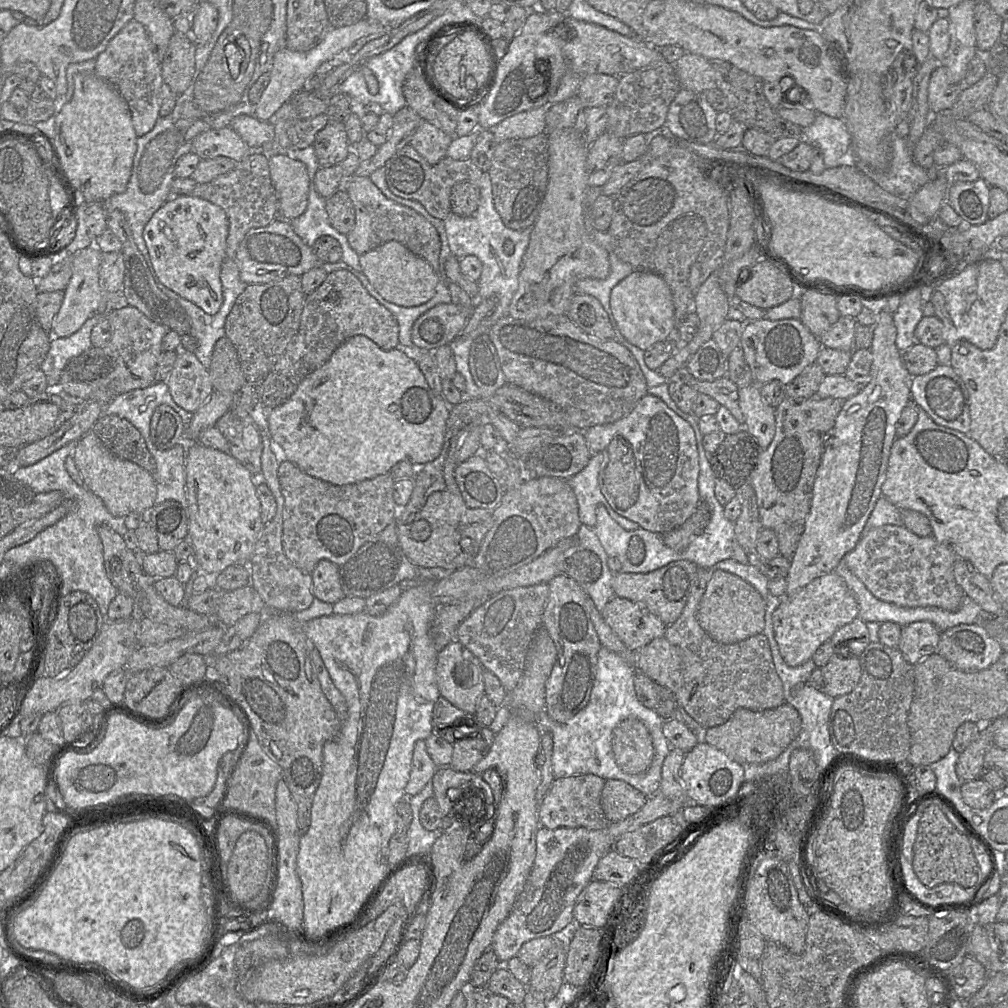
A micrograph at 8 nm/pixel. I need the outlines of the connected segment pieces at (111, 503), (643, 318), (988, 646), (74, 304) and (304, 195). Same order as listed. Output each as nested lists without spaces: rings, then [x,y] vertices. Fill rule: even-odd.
[[[90,431],[77,441],[73,456],[84,487],[103,501],[111,515],[125,517],[133,512],[148,512],[155,505],[157,489],[153,475],[139,465],[113,455],[94,432]]]
[[[634,271],[612,289],[610,306],[621,334],[628,342],[643,351],[656,343],[675,337],[675,308],[671,290],[657,273]]]
[[[974,623],[943,631],[936,653],[959,670],[977,672],[993,665],[1003,649],[979,623]]]
[[[96,246],[78,250],[72,255],[72,277],[64,290],[65,295],[61,308],[53,319],[50,331],[54,338],[71,336],[96,313],[103,296],[103,290],[99,284],[101,261],[102,252]]]
[[[276,154],[269,159],[270,177],[273,183],[279,207],[279,216],[288,221],[302,215],[308,205],[310,180],[306,166],[289,154]]]

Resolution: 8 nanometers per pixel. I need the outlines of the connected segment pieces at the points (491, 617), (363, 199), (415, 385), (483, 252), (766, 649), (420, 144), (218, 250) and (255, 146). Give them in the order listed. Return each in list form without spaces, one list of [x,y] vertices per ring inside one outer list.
[[[547,584],[517,587],[497,593],[476,608],[456,629],[455,639],[492,672],[507,692],[520,683],[531,641],[542,626],[542,615],[549,598]]]
[[[354,175],[347,178],[342,188],[349,195],[355,210],[355,224],[347,234],[347,239],[357,254],[362,255],[390,240],[395,240],[426,260],[440,275],[441,240],[433,224],[412,208],[388,199],[369,176]]]
[[[355,335],[342,343],[324,365],[306,376],[287,402],[269,411],[268,431],[271,439],[283,449],[286,460],[294,463],[303,472],[333,485],[347,485],[389,473],[391,468],[400,461],[420,467],[436,459],[443,446],[450,409],[442,395],[435,394],[429,387],[414,354],[406,353],[399,348],[383,350],[368,337]]]
[[[483,172],[480,180],[480,202],[476,212],[468,217],[451,213],[445,220],[445,229],[452,255],[461,259],[474,255],[482,262],[482,273],[478,280],[478,299],[496,297],[497,304],[493,313],[484,318],[478,327],[468,335],[458,335],[451,341],[456,372],[465,379],[464,398],[480,398],[480,389],[475,384],[469,369],[469,353],[473,340],[481,334],[488,334],[490,328],[501,318],[509,315],[509,305],[518,288],[520,267],[529,244],[533,226],[524,230],[513,230],[505,226],[494,204],[492,184],[488,172]]]
[[[699,567],[695,585],[680,617],[668,626],[664,633],[664,637],[682,653],[682,686],[674,694],[675,698],[704,729],[724,724],[739,708],[763,711],[776,708],[785,703],[783,684],[773,663],[769,641],[763,633],[734,644],[722,644],[712,639],[700,626],[697,619],[698,607],[712,575],[712,570],[712,568]]]
[[[423,120],[410,140],[410,144],[430,164],[436,164],[447,157],[453,137],[445,133],[438,125]]]
[[[191,195],[171,196],[145,226],[143,237],[160,281],[181,297],[193,302],[209,315],[215,315],[223,303],[220,272],[226,259],[229,222],[225,211],[202,198]]]
[[[240,115],[235,117],[231,127],[251,150],[261,150],[274,140],[273,125],[268,121],[260,121],[255,117]]]

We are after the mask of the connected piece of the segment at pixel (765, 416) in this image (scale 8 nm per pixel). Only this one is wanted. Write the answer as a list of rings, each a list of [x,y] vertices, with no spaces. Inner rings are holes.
[[[756,382],[739,388],[738,396],[744,415],[744,427],[765,449],[772,442],[776,431],[775,408],[764,400],[759,388],[760,385]]]

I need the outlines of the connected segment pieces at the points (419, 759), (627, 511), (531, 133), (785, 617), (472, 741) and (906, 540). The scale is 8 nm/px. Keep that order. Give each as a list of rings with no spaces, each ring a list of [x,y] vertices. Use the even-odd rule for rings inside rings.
[[[418,740],[413,751],[409,781],[405,787],[406,795],[418,794],[432,780],[437,769],[427,752],[425,740]]]
[[[647,393],[626,417],[582,432],[591,455],[602,452],[598,483],[601,488],[603,478],[609,495],[606,500],[618,514],[648,531],[664,534],[694,513],[700,502],[695,433],[660,398]]]
[[[547,103],[540,108],[521,112],[497,124],[492,133],[498,143],[508,139],[531,138],[546,132],[546,114],[551,108]]]
[[[834,572],[814,579],[792,596],[781,598],[780,605],[772,614],[772,623],[774,637],[783,660],[790,667],[797,667],[806,663],[812,659],[820,645],[828,642],[838,629],[858,618],[858,614],[859,607],[854,595],[845,581]]]
[[[482,727],[478,735],[470,735],[457,740],[453,744],[453,754],[450,767],[458,772],[470,772],[489,751],[495,734]]]
[[[884,525],[871,529],[862,535],[856,546],[844,557],[849,570],[879,600],[901,607],[936,607],[950,612],[956,611],[965,598],[954,578],[953,568],[957,559],[953,551],[932,536],[919,537],[903,525]]]

